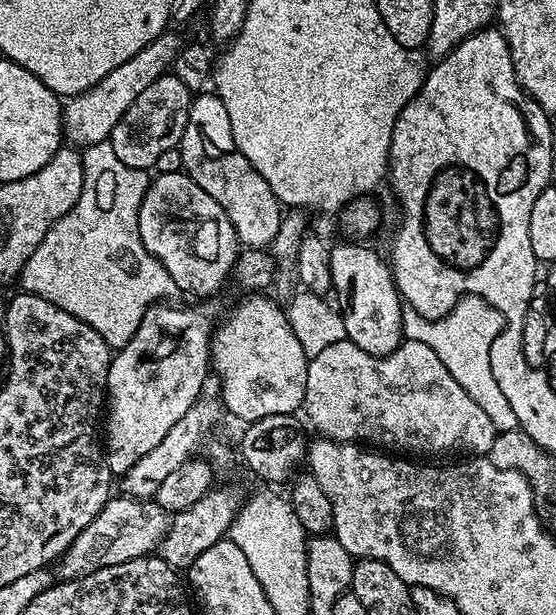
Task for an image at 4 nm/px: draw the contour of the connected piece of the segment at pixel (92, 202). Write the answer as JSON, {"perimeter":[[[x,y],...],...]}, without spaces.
{"perimeter":[[[108,139],[85,146],[81,150],[81,154],[82,162],[84,163],[84,187],[80,191],[80,199],[76,199],[76,207],[72,207],[72,211],[68,215],[64,215],[64,219],[60,219],[55,223],[48,231],[48,235],[44,235],[44,243],[40,243],[40,247],[36,247],[36,251],[32,251],[32,259],[28,259],[28,263],[24,263],[22,268],[20,285],[25,292],[40,295],[44,299],[56,303],[56,307],[68,311],[68,315],[76,315],[76,319],[88,323],[88,327],[92,327],[92,331],[96,331],[100,335],[100,339],[104,339],[104,343],[110,345],[111,350],[117,351],[123,349],[130,342],[132,335],[136,335],[136,331],[140,327],[140,323],[147,311],[151,307],[173,298],[170,296],[173,293],[177,294],[179,288],[172,279],[172,275],[168,275],[168,271],[150,254],[140,239],[140,219],[138,218],[140,215],[140,203],[144,199],[146,189],[150,186],[151,174],[144,169],[128,167],[128,163],[120,163],[120,159],[116,159],[116,151],[112,151],[112,143]]]}

